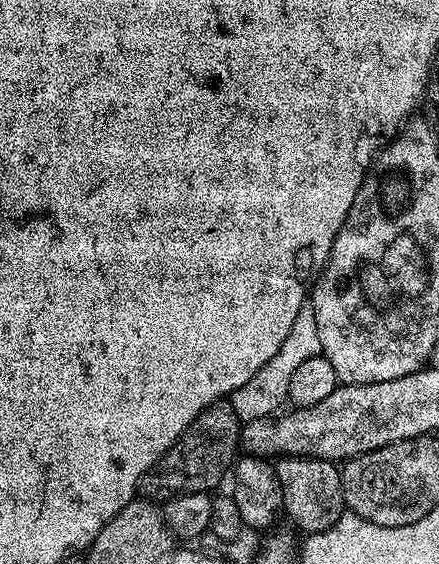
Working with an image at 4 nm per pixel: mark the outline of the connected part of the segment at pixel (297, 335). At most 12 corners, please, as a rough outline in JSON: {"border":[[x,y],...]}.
{"border":[[311,305],[276,355],[231,394],[241,423],[277,413],[290,376],[321,352]]}

